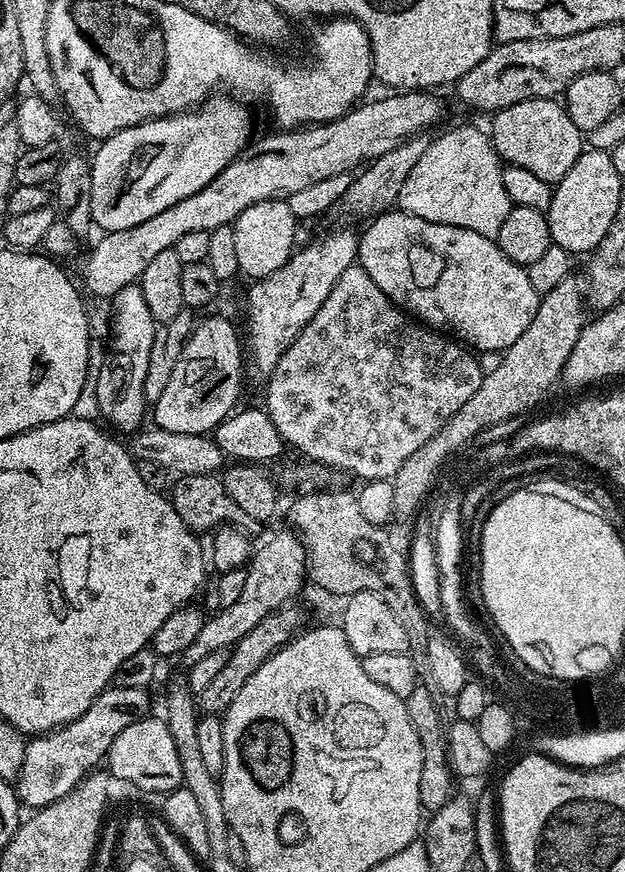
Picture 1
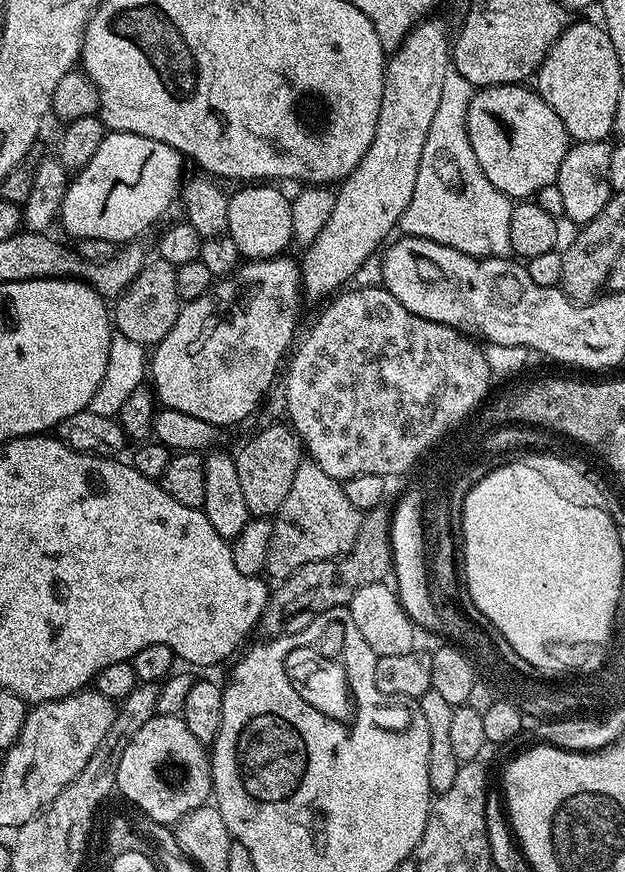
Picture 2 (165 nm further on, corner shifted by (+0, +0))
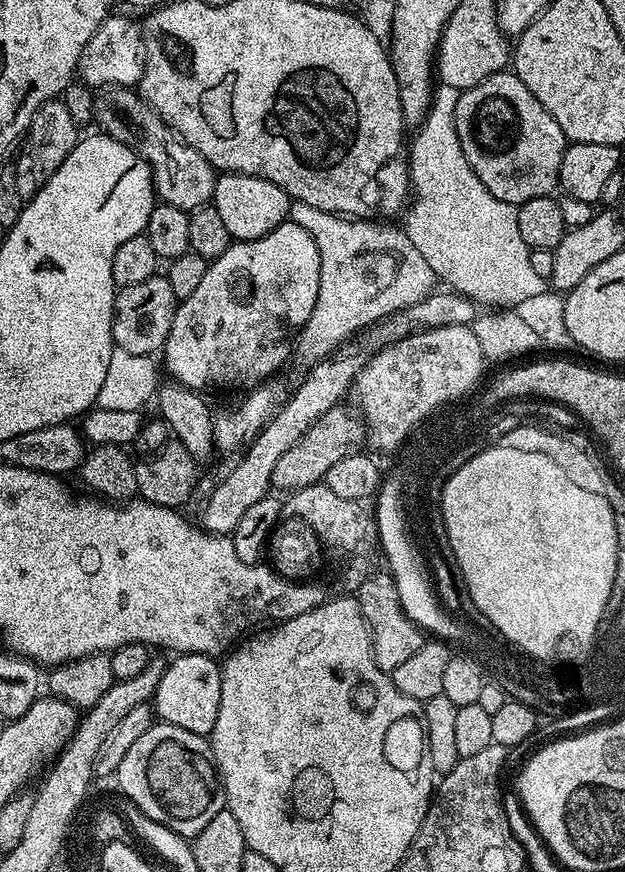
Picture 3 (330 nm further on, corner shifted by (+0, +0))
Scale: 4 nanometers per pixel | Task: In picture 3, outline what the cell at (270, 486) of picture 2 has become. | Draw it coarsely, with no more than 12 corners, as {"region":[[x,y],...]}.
{"region":[[331,408],[274,466],[272,483],[319,484],[359,453],[366,431]]}

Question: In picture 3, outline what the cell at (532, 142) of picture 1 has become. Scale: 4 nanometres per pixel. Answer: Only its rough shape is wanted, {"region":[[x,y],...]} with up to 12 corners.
{"region":[[511,71],[463,89],[462,154],[494,198],[557,191],[564,131]]}

